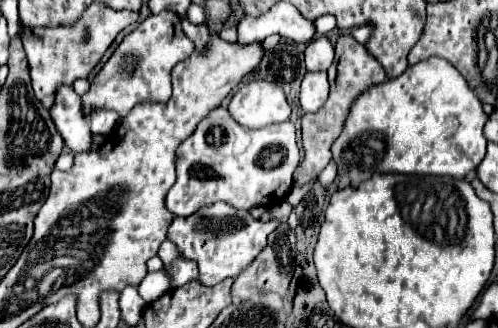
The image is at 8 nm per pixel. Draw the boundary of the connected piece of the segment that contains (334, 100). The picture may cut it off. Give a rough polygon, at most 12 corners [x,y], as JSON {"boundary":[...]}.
{"boundary":[[349,32],[335,42],[329,100],[303,116],[295,184],[331,160],[351,102],[383,82],[383,66]]}

